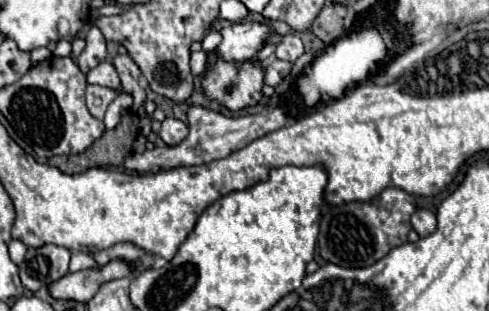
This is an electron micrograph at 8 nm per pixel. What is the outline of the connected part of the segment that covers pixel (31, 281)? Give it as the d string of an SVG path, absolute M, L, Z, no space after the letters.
M45 244L39 248L29 248L23 264L19 266L19 278L29 292L37 292L63 278L69 268L71 252L63 246Z

